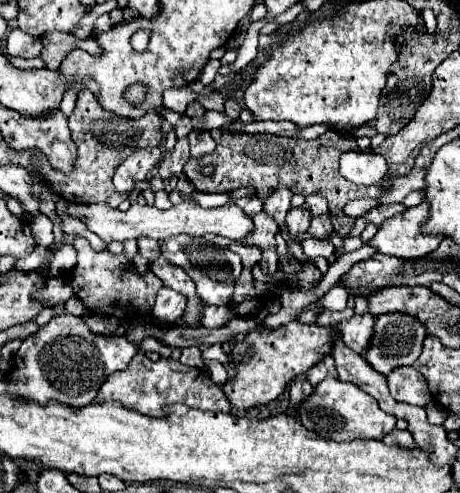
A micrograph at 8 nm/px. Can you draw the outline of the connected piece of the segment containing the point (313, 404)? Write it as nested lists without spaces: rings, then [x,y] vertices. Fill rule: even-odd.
[[[328,377],[314,387],[312,397],[298,407],[298,417],[306,429],[312,429],[320,437],[330,437],[334,441],[382,439],[396,427],[396,417],[384,413],[374,397],[356,389],[352,383],[344,383],[334,377]]]

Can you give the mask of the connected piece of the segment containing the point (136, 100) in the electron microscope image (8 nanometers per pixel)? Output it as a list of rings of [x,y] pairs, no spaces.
[[[130,85],[130,87],[124,91],[124,99],[126,99],[130,105],[140,105],[140,103],[144,103],[144,97],[146,97],[146,85]]]

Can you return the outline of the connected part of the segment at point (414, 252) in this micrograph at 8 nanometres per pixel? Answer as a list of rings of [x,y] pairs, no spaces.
[[[424,199],[420,205],[408,207],[404,213],[388,219],[388,223],[384,223],[372,237],[370,245],[376,247],[378,253],[404,259],[418,259],[432,253],[444,237],[422,233],[422,225],[428,221],[428,215],[430,205]]]

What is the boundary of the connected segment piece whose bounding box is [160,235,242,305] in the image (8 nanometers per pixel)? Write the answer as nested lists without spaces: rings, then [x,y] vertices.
[[[176,235],[176,237],[168,237],[164,239],[164,243],[160,245],[162,255],[172,263],[182,267],[192,281],[196,283],[196,293],[200,293],[200,297],[208,303],[208,305],[232,305],[232,295],[234,295],[234,287],[236,281],[242,273],[242,263],[240,257],[234,255],[232,251],[220,249],[220,247],[206,247],[206,241],[198,239],[198,237],[188,237],[188,235]]]

